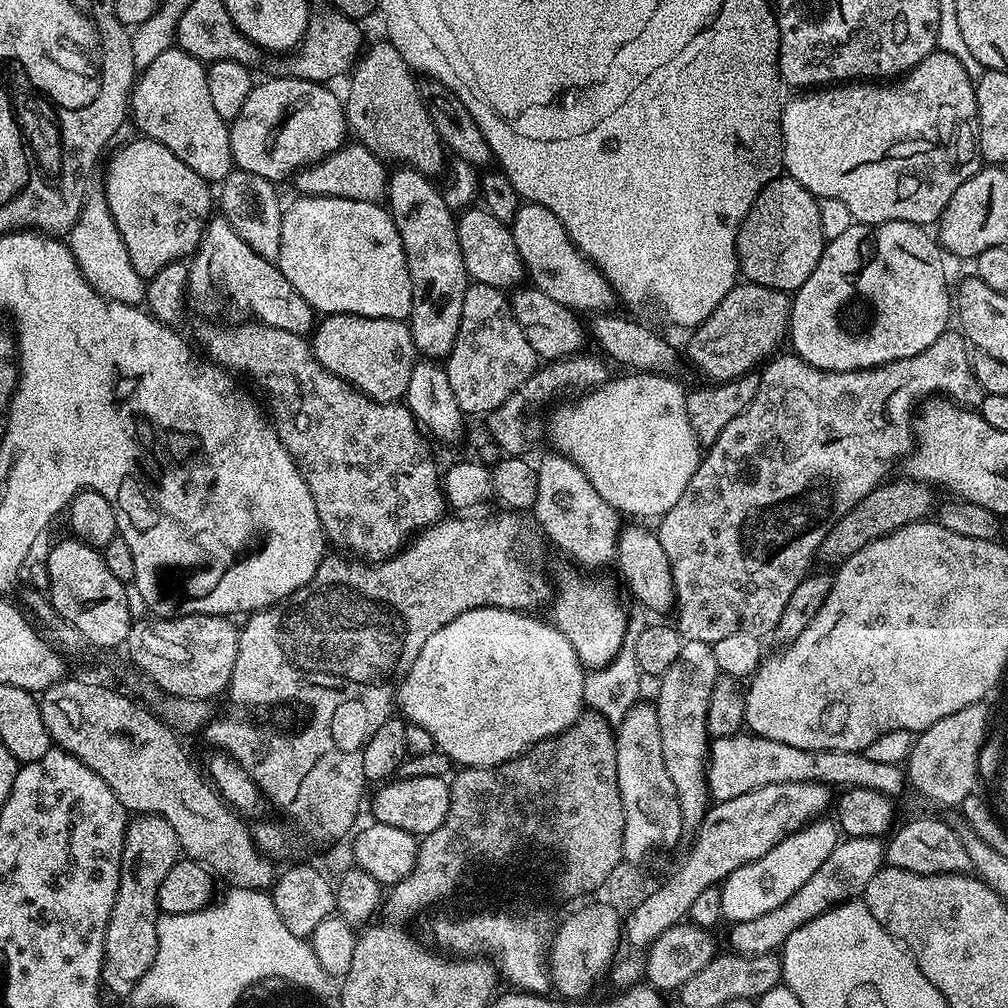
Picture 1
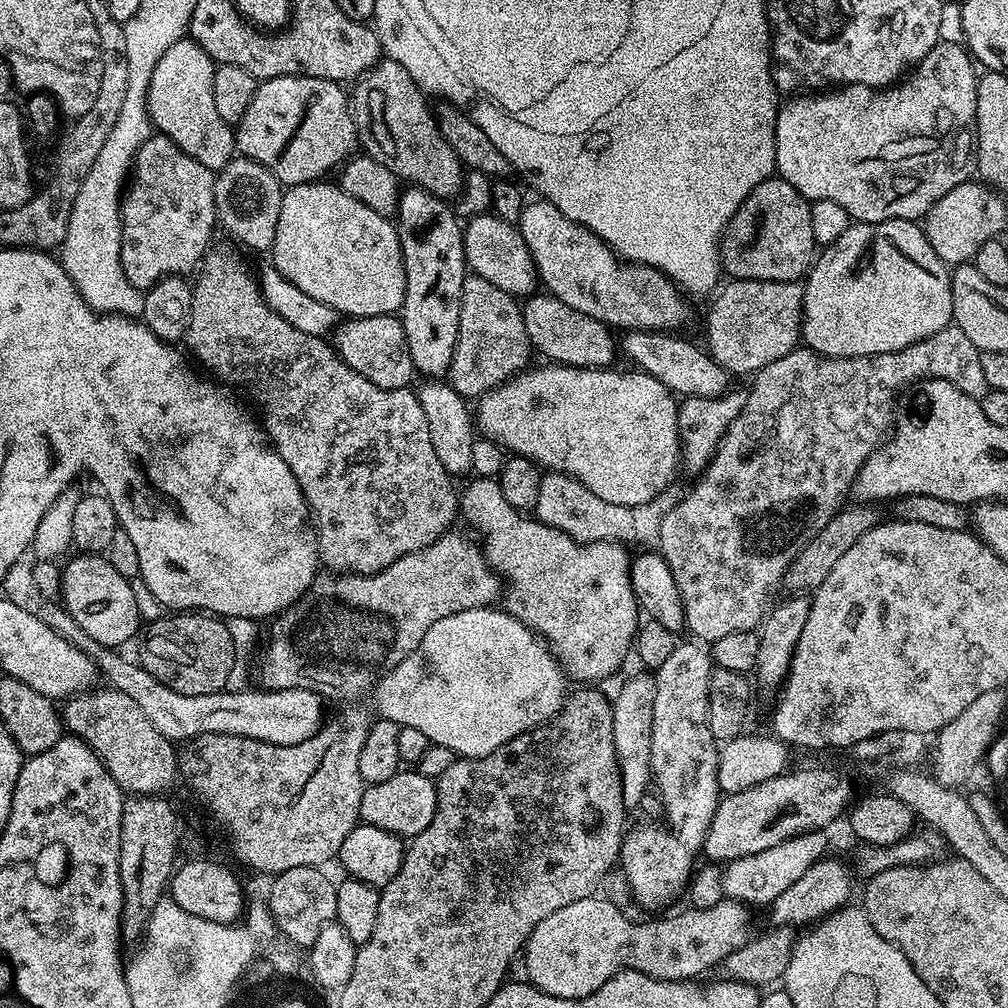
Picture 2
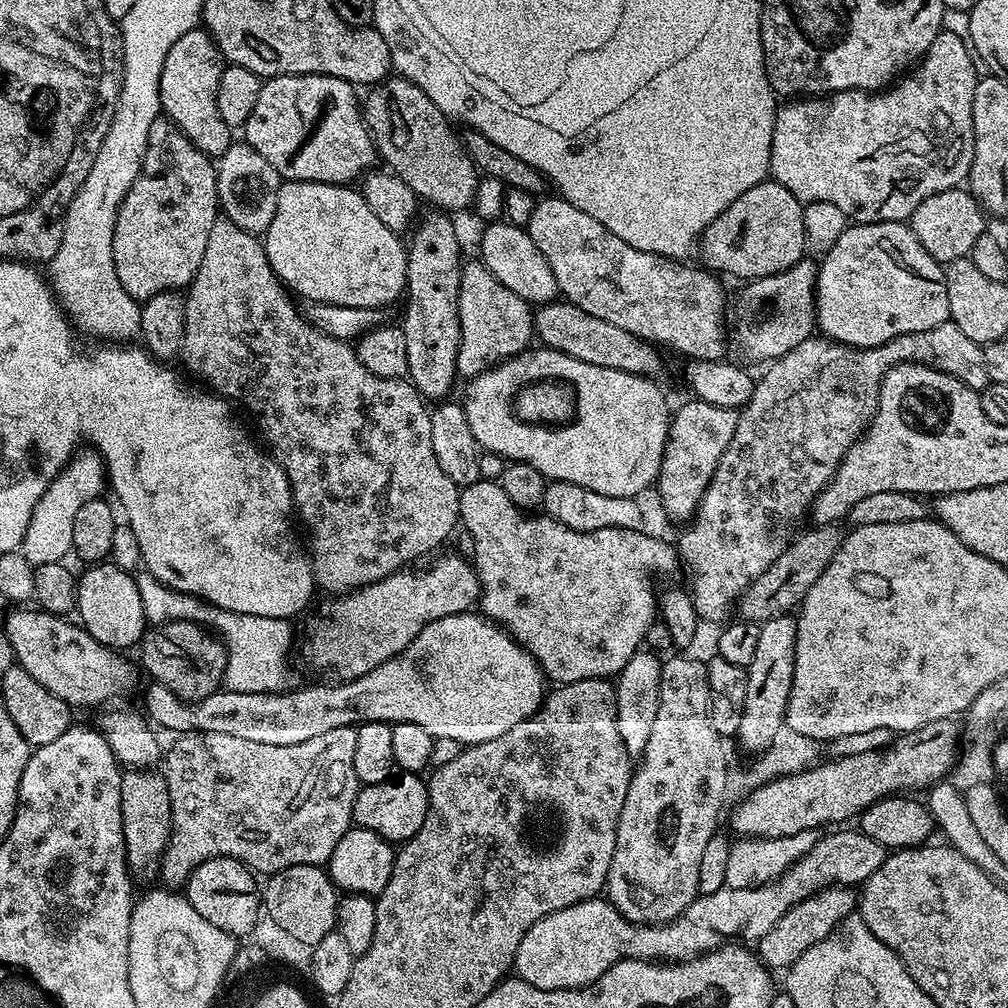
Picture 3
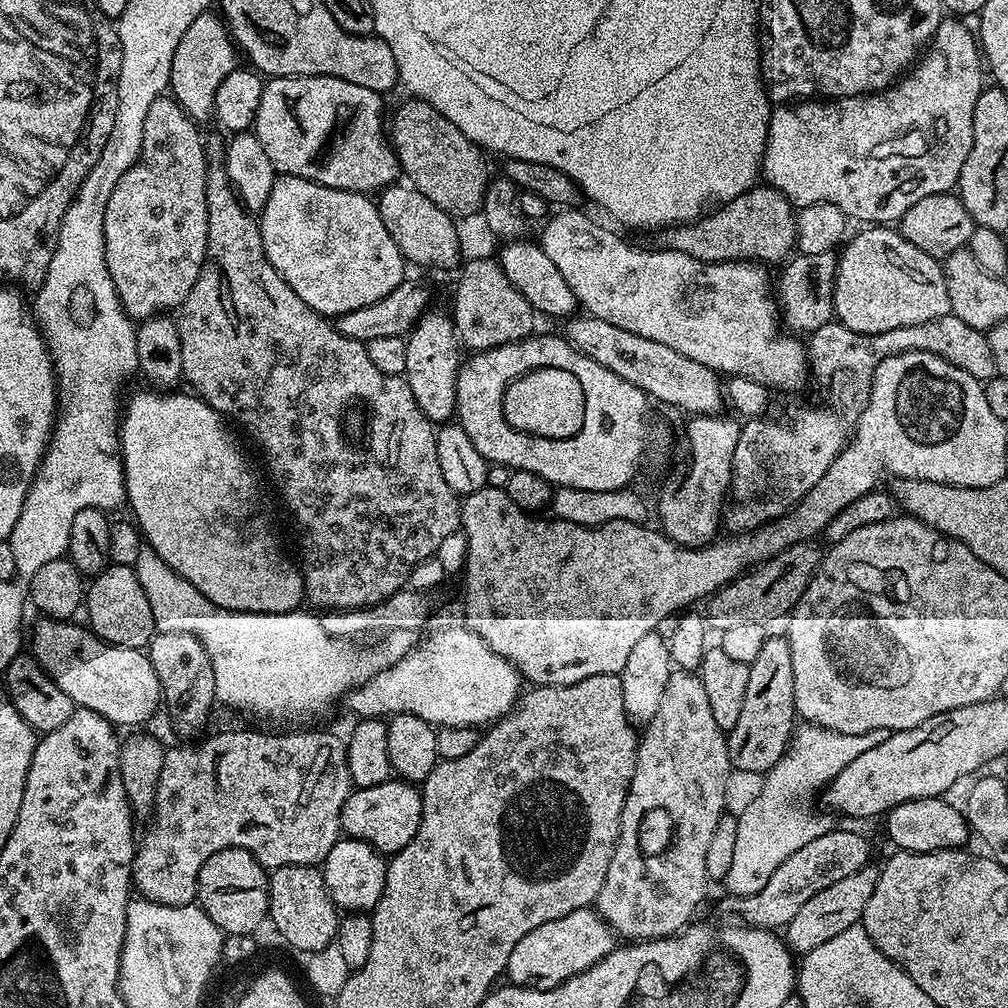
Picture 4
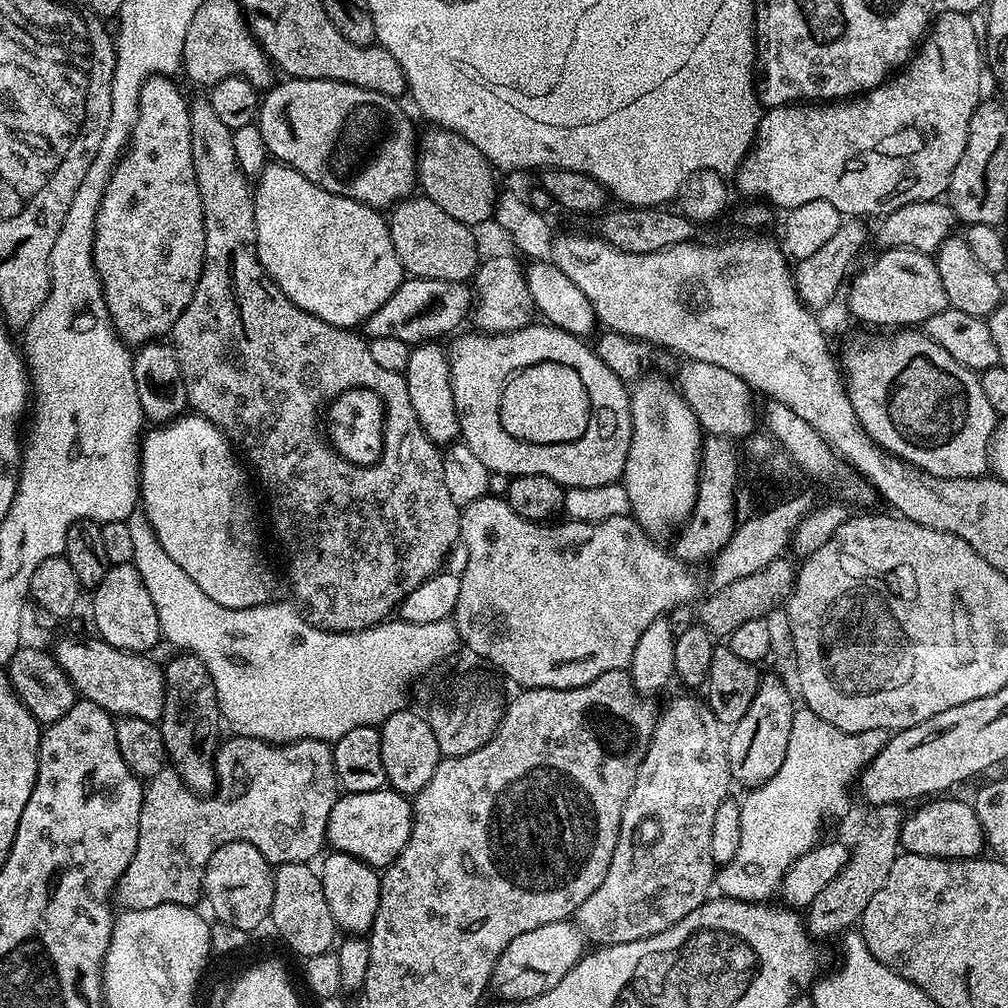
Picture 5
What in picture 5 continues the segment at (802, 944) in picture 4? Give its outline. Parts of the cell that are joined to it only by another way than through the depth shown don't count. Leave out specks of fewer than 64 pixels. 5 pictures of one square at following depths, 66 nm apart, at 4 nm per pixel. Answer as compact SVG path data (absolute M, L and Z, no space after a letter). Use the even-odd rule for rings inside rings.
M894 803L867 809L868 813L856 832L856 841L851 841L846 866L806 909L806 927L813 937L839 937L849 931L859 921L866 906L870 906L870 898L882 890L882 882L886 882L886 874L890 874L890 866L901 851L900 828L906 812L900 808L903 807L899 803Z

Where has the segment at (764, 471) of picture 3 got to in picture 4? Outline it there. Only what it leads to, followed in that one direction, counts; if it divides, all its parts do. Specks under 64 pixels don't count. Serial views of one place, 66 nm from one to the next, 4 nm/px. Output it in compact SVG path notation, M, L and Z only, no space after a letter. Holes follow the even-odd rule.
M951 314L930 318L930 322L922 322L918 326L898 326L898 330L886 330L882 334L869 336L860 336L845 324L830 322L826 326L818 326L818 330L814 330L806 340L811 379L817 380L826 391L844 400L859 401L867 397L876 367L894 354L914 350L938 354L946 358L946 362L958 366L958 370L966 370L966 374L981 382L987 382L996 375L994 354L990 350L987 335ZM804 408L801 412L794 413L789 420L768 419L749 419L740 429L738 446L734 446L731 503L727 505L722 520L725 525L729 524L731 531L736 534L760 528L769 520L777 520L791 512L793 506L806 493L814 490L817 482L830 470L834 458L838 458L838 454L846 448L846 435L844 436L842 429L832 428L832 412L828 408Z

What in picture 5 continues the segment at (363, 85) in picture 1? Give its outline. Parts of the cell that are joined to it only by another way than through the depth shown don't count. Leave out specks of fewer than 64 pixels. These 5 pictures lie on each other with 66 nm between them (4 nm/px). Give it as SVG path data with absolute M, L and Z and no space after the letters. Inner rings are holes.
M432 126L427 130L429 132L425 136L423 133L418 140L416 179L419 191L430 202L442 206L450 218L458 218L463 224L475 226L493 219L498 195L497 173L482 150L448 128Z

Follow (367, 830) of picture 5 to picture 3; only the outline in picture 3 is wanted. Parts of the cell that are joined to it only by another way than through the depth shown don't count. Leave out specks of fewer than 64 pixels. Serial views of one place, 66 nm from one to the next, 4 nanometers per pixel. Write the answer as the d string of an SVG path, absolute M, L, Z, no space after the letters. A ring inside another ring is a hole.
M400 772L377 784L365 784L354 798L352 818L355 827L374 830L389 842L403 842L414 838L422 830L428 813L428 785L423 775Z

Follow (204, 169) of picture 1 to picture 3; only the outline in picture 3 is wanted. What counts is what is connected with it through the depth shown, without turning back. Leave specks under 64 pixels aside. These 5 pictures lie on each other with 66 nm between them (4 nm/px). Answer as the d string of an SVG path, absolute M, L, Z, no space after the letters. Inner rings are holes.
M197 26L174 46L170 46L170 54L166 54L166 62L162 65L160 79L160 107L163 115L176 125L176 129L190 142L194 142L203 152L211 153L212 120L214 124L214 101L218 90L218 78L222 78L226 61L220 55L210 34L203 27Z

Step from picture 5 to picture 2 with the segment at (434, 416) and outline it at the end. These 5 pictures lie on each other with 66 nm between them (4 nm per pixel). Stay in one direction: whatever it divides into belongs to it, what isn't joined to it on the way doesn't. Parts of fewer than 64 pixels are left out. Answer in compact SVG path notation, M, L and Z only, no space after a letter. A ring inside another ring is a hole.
M408 186L400 193L400 205L394 217L396 233L400 239L402 262L406 274L406 294L400 307L399 318L406 330L406 342L410 342L410 358L416 372L424 378L440 378L452 367L454 350L458 342L458 318L464 277L469 271L464 258L464 229L461 217L457 216L453 205L447 200L439 200L422 188Z

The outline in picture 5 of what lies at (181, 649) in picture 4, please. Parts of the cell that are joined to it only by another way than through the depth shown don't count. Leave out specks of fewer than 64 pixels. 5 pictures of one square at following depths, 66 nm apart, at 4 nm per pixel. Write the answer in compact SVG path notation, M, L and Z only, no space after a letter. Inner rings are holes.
M181 651L176 654L176 657L169 664L165 663L163 665L163 669L164 709L158 723L167 759L191 792L211 794L215 792L218 783L216 779L216 750L222 743L222 735L220 736L222 717L220 715L220 705L216 703L214 682L210 678L206 666L197 656L192 655L190 652Z

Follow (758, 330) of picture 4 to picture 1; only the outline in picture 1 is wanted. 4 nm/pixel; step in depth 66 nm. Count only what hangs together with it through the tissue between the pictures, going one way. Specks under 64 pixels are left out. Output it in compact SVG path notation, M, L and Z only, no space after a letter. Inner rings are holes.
M521 203L510 227L514 246L518 246L518 254L524 263L527 279L535 287L540 288L542 294L581 313L588 311L588 314L600 314L611 309L608 307L614 304L614 293L608 284L608 279L598 271L587 256L582 255L572 245L572 239L568 237L562 222L558 222L556 215L546 206Z

